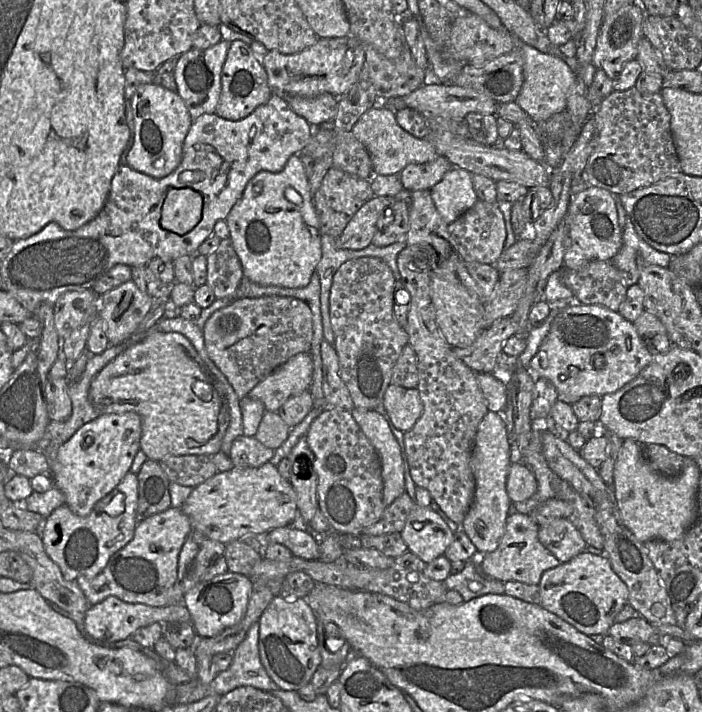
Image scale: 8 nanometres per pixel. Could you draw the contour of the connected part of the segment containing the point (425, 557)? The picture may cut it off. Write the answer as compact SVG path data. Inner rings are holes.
M416 504L400 532L409 551L426 564L444 555L453 541L453 532L430 506Z

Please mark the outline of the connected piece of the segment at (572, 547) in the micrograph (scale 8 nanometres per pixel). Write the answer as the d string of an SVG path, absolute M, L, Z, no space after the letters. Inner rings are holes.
M556 519L540 526L538 539L561 563L584 552L587 546L580 532L568 519Z

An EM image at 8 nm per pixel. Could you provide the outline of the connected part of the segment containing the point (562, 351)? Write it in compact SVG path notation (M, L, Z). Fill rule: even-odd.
M575 303L560 311L529 370L535 378L545 378L556 388L558 399L572 405L589 395L602 397L632 381L652 360L653 354L639 337L633 323L618 312L600 305Z

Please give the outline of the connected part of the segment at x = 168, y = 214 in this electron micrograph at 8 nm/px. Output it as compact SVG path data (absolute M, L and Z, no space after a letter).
M185 187L170 190L161 210L163 229L184 235L190 232L202 216L203 198L196 190Z

